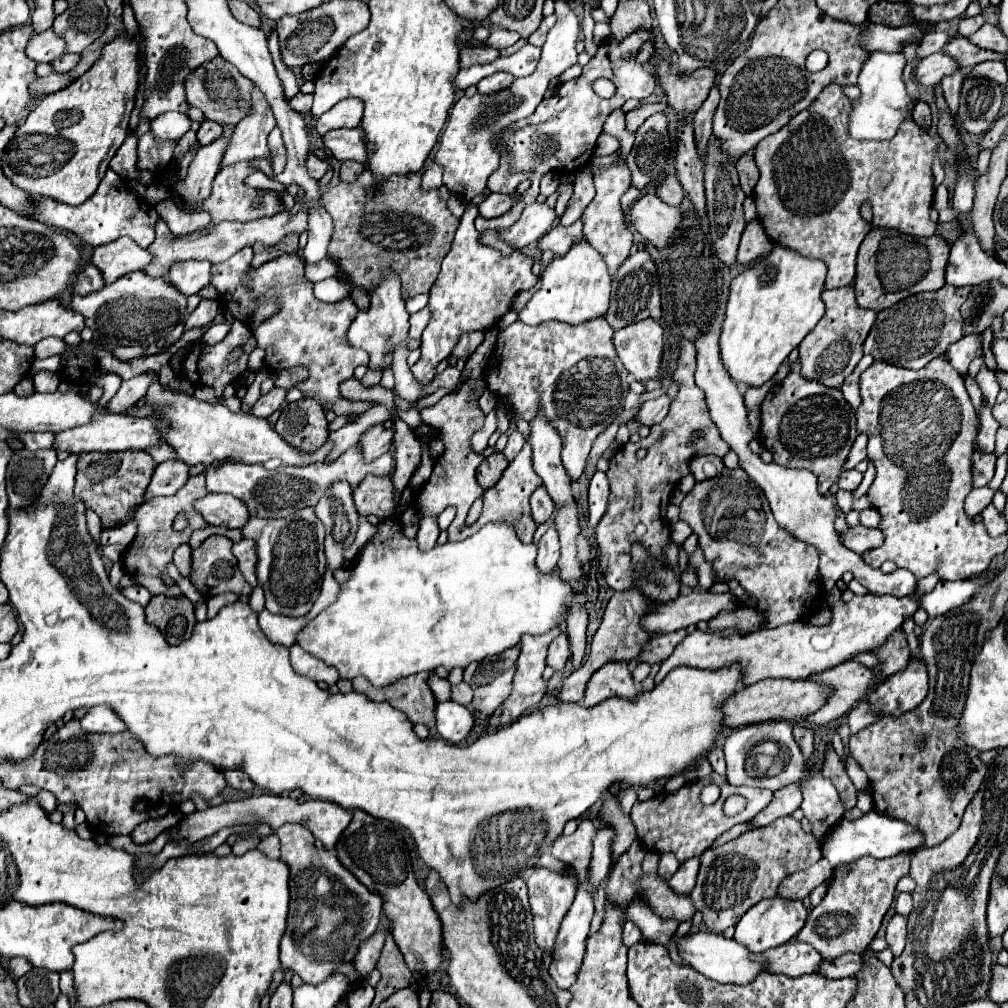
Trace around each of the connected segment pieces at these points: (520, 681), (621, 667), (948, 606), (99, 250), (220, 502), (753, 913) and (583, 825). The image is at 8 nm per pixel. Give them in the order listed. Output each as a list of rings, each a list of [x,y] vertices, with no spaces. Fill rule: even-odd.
[[[555,628],[547,634],[541,634],[541,636],[523,636],[521,640],[521,656],[517,660],[517,672],[515,672],[515,680],[513,680],[513,692],[511,696],[499,706],[499,710],[487,720],[489,728],[499,728],[501,724],[507,724],[507,722],[513,722],[517,720],[527,708],[535,706],[547,692],[547,682],[543,680],[543,670],[545,670],[545,656],[547,656],[547,648],[551,644],[551,640],[555,636],[559,636],[561,630]]]
[[[607,662],[587,682],[585,698],[581,704],[589,708],[611,696],[635,698],[637,694],[639,694],[639,690],[633,682],[629,666],[625,662]]]
[[[969,578],[959,582],[939,582],[935,590],[921,598],[921,608],[927,610],[929,616],[941,616],[961,604],[965,604],[987,580],[981,578]]]
[[[123,236],[115,240],[115,244],[111,242],[105,246],[97,246],[91,262],[103,272],[105,282],[111,284],[133,270],[143,270],[147,264],[151,264],[151,260],[153,258],[149,250],[139,248],[139,244]]]
[[[207,494],[205,498],[195,502],[195,508],[213,526],[243,528],[245,520],[251,518],[247,506],[229,494]]]
[[[781,896],[767,898],[767,900],[761,900],[759,904],[755,904],[753,908],[749,908],[741,916],[737,930],[735,930],[735,940],[745,944],[751,952],[759,954],[759,952],[765,952],[769,948],[775,948],[775,946],[785,944],[791,938],[795,938],[797,932],[805,926],[805,918],[807,918],[807,908],[803,906],[801,900],[787,900]]]
[[[581,820],[579,828],[571,836],[559,836],[559,840],[555,840],[555,844],[551,846],[551,854],[557,860],[567,862],[575,868],[579,882],[583,882],[587,876],[587,868],[591,860],[591,840],[595,832],[597,828],[591,820]]]

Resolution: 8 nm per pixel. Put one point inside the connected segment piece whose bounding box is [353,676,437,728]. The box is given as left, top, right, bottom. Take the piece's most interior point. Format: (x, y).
(413, 697)

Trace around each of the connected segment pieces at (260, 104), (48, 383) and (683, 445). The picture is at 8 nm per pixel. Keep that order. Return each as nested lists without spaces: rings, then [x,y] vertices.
[[[253,84],[251,90],[251,108],[249,114],[235,126],[231,144],[223,156],[223,166],[235,164],[249,158],[265,158],[271,164],[271,152],[267,146],[267,136],[275,128],[275,116],[271,104],[267,104],[259,86]]]
[[[39,370],[35,374],[31,374],[35,392],[55,392],[59,382],[61,382],[61,374],[57,372],[49,372],[49,370]]]
[[[681,340],[681,356],[677,362],[677,370],[673,372],[675,382],[679,382],[679,392],[671,402],[669,414],[663,422],[653,424],[647,438],[637,444],[627,442],[617,450],[617,454],[609,460],[609,508],[599,520],[595,528],[597,544],[599,544],[599,564],[605,574],[607,584],[613,590],[627,590],[639,580],[631,568],[629,548],[635,540],[639,540],[657,560],[661,558],[663,546],[671,540],[671,526],[665,518],[665,510],[671,498],[671,492],[679,486],[681,478],[685,478],[691,470],[689,464],[695,456],[715,454],[725,456],[731,448],[719,436],[709,412],[703,392],[695,384],[695,344]]]

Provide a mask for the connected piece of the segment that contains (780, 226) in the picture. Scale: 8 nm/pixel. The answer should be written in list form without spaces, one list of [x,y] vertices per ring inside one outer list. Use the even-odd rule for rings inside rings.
[[[829,84],[817,96],[811,108],[793,116],[783,130],[763,138],[753,152],[761,172],[753,198],[767,236],[779,246],[791,248],[807,258],[823,260],[829,268],[825,288],[841,288],[853,282],[857,250],[871,228],[897,228],[903,234],[913,234],[919,238],[931,236],[937,228],[937,224],[929,220],[935,194],[931,164],[937,148],[929,132],[919,128],[913,118],[907,118],[891,140],[855,140],[849,134],[849,114],[851,100],[845,96],[843,86]],[[865,202],[871,204],[873,224],[863,220],[859,214]]]

